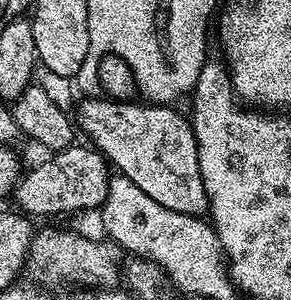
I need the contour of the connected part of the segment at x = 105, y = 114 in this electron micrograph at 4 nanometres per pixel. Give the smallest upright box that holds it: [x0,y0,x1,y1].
[76,96,208,215]

